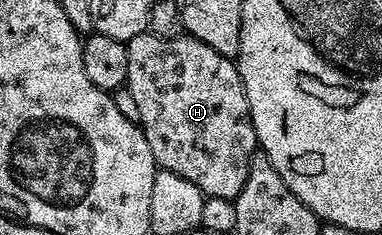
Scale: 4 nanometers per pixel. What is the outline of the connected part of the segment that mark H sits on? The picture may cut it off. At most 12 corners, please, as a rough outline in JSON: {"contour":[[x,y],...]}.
{"contour":[[125,41],[155,165],[234,201],[259,151],[237,63]]}

